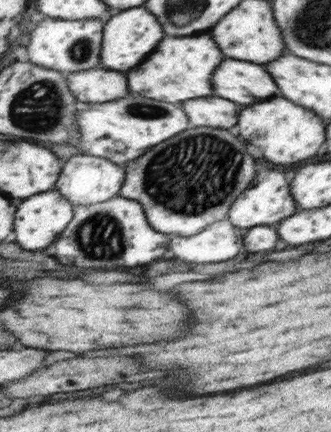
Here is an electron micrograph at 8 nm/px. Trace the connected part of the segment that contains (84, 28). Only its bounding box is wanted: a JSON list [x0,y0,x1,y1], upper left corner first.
[29,19,105,71]

